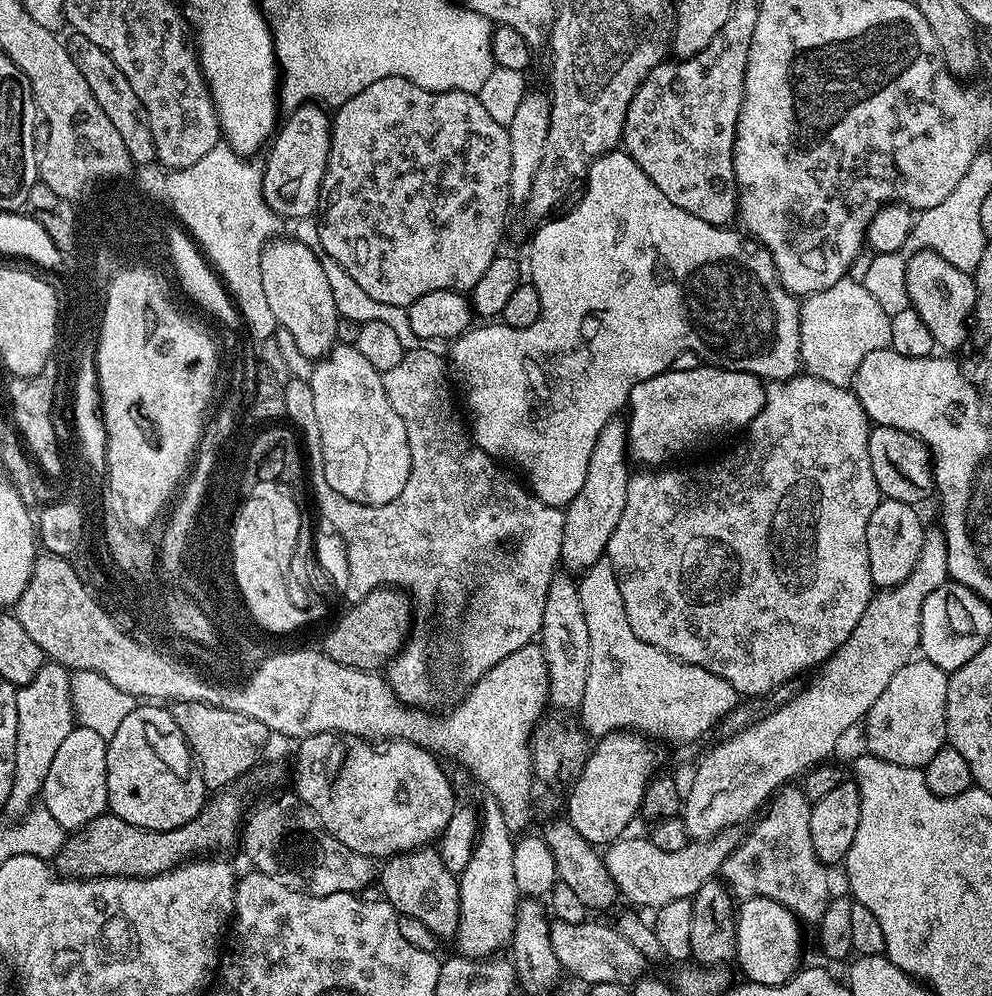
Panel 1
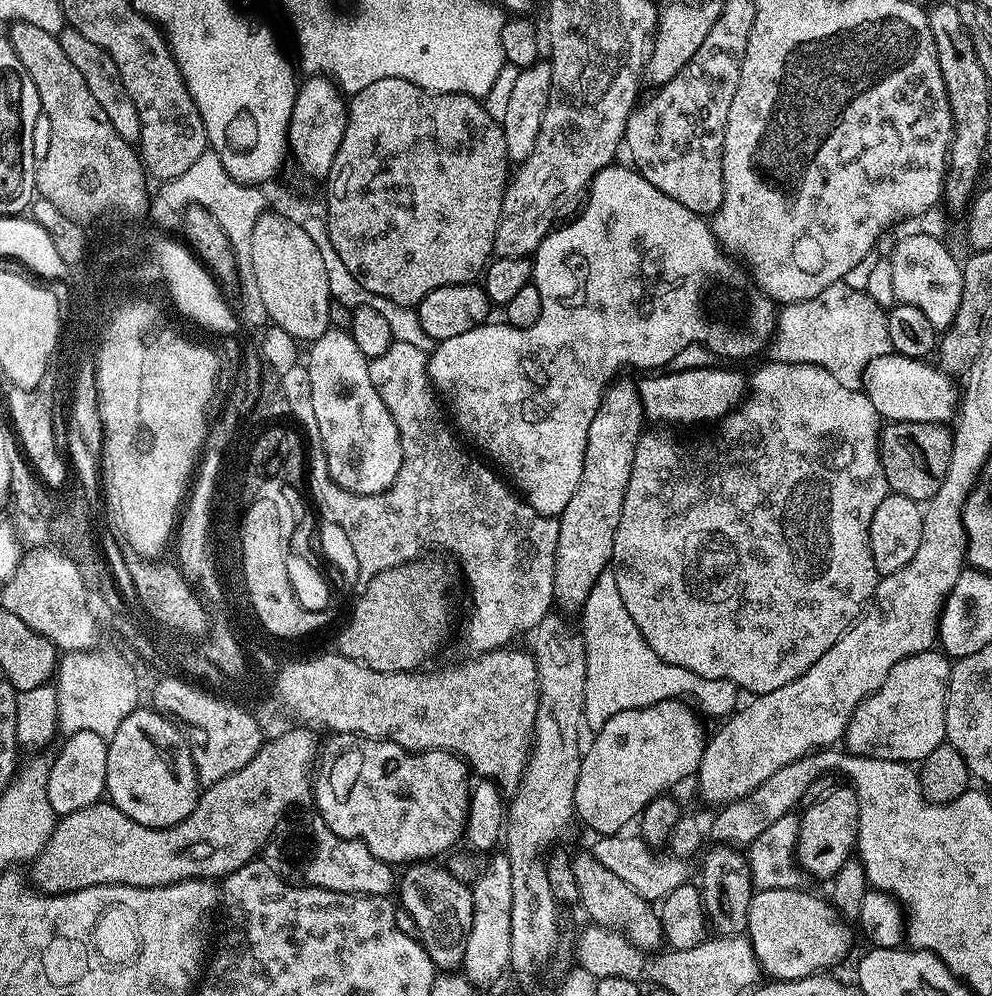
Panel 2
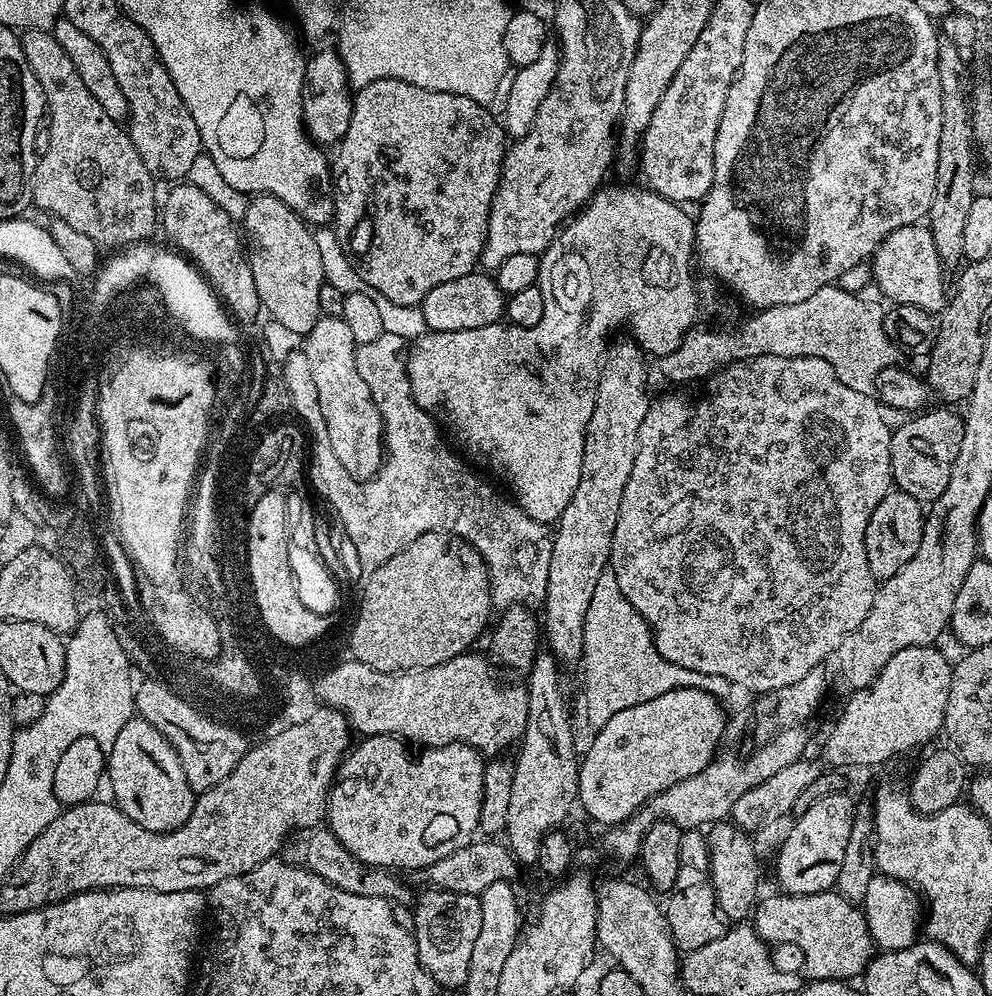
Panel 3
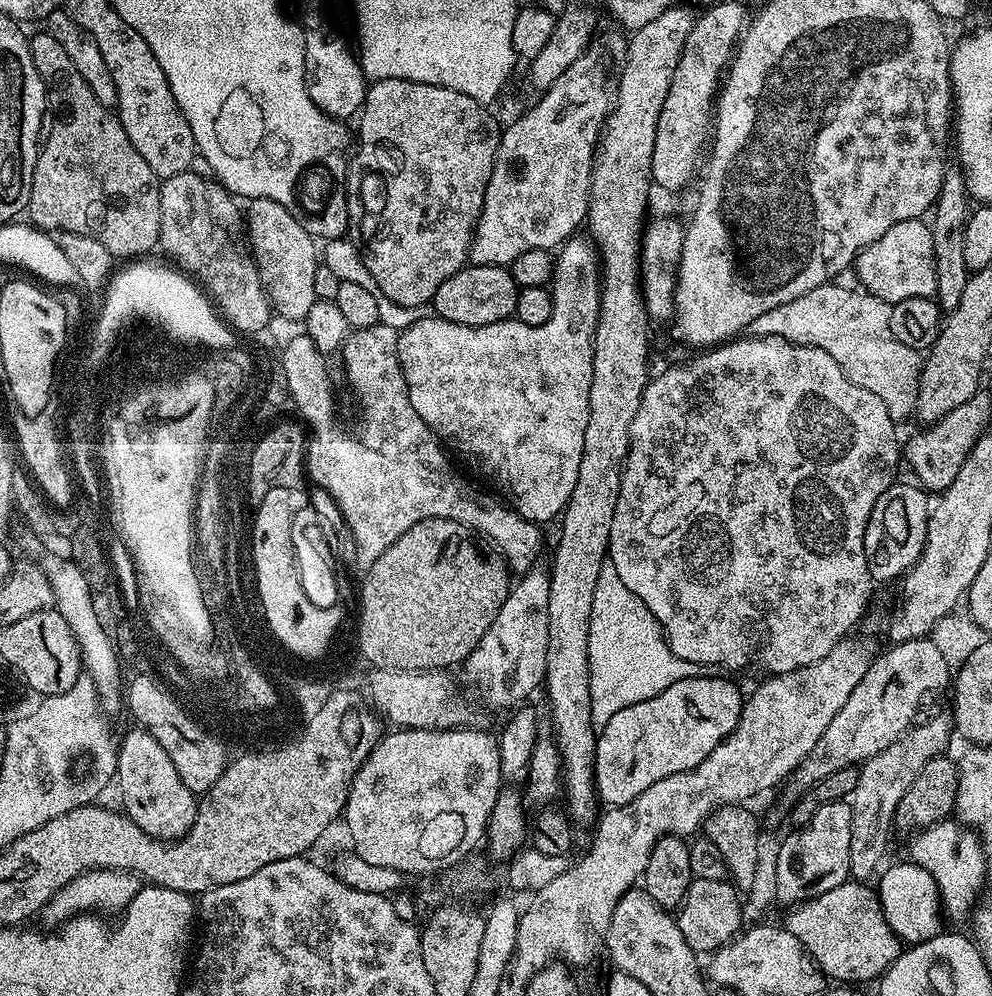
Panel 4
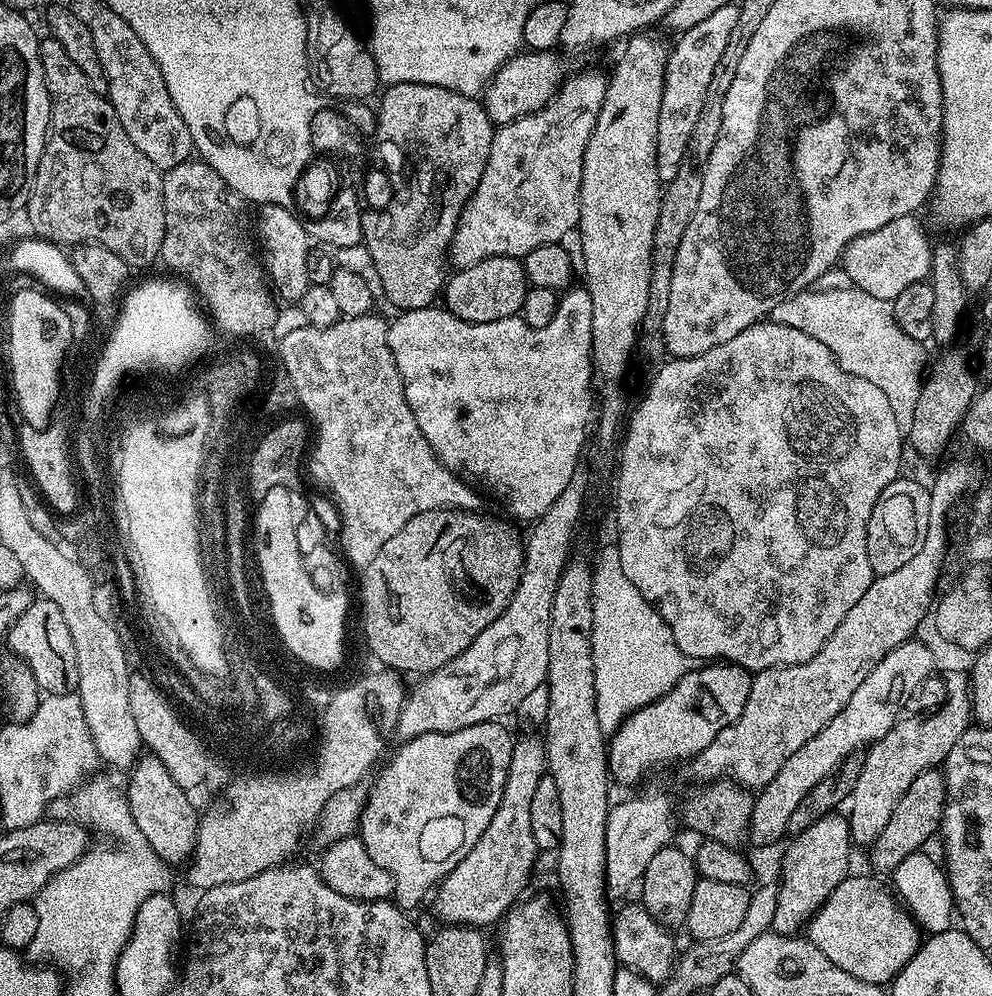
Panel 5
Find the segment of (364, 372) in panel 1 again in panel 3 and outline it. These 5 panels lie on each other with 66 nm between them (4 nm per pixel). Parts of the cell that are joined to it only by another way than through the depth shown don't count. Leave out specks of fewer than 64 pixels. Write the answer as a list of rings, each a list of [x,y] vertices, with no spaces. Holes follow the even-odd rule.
[[[321,315],[305,335],[302,350],[307,355],[314,386],[318,391],[319,409],[328,430],[329,444],[346,472],[361,481],[380,471],[386,453],[380,411],[372,400],[372,388],[366,386],[356,366],[357,347],[350,326],[343,318]]]

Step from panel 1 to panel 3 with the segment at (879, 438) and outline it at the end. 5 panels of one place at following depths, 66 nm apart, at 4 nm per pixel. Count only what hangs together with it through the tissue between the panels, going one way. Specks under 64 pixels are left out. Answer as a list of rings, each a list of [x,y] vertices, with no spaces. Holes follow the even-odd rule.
[[[936,407],[940,408],[934,409],[933,412],[924,410],[905,419],[908,421],[900,429],[897,427],[893,431],[890,442],[893,485],[921,502],[934,501],[940,497],[942,490],[946,490],[946,485],[950,482],[950,470],[954,470],[958,446],[964,433],[963,419],[948,409],[951,407]]]

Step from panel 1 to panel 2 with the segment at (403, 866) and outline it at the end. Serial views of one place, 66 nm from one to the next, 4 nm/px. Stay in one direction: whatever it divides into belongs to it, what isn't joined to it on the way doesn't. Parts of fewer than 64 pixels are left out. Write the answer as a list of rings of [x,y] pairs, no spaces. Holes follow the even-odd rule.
[[[412,862],[403,869],[405,870],[404,877],[401,875],[398,880],[398,895],[400,894],[398,904],[399,907],[405,908],[410,918],[414,918],[414,922],[418,922],[419,942],[426,950],[426,954],[430,954],[434,967],[437,970],[456,970],[464,963],[466,938],[470,934],[472,925],[474,912],[472,889],[467,883],[464,885],[454,873],[447,872],[446,869],[439,868],[436,864],[439,863]]]

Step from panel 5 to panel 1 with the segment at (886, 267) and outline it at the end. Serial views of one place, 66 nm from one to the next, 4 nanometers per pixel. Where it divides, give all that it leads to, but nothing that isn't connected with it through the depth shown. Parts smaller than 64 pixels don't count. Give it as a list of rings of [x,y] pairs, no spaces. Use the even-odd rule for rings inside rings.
[[[916,250],[907,257],[904,265],[904,281],[908,302],[919,312],[922,322],[930,329],[936,348],[948,354],[956,354],[970,340],[970,321],[976,305],[976,282],[971,272],[950,266],[937,252]]]

